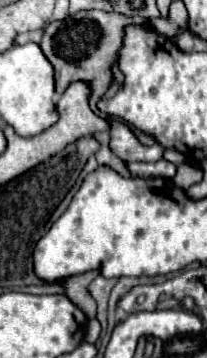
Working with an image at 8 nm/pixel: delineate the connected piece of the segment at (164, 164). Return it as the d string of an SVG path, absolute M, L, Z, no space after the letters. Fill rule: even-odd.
M164 159L156 163L128 163L128 169L140 177L174 177L176 167Z

